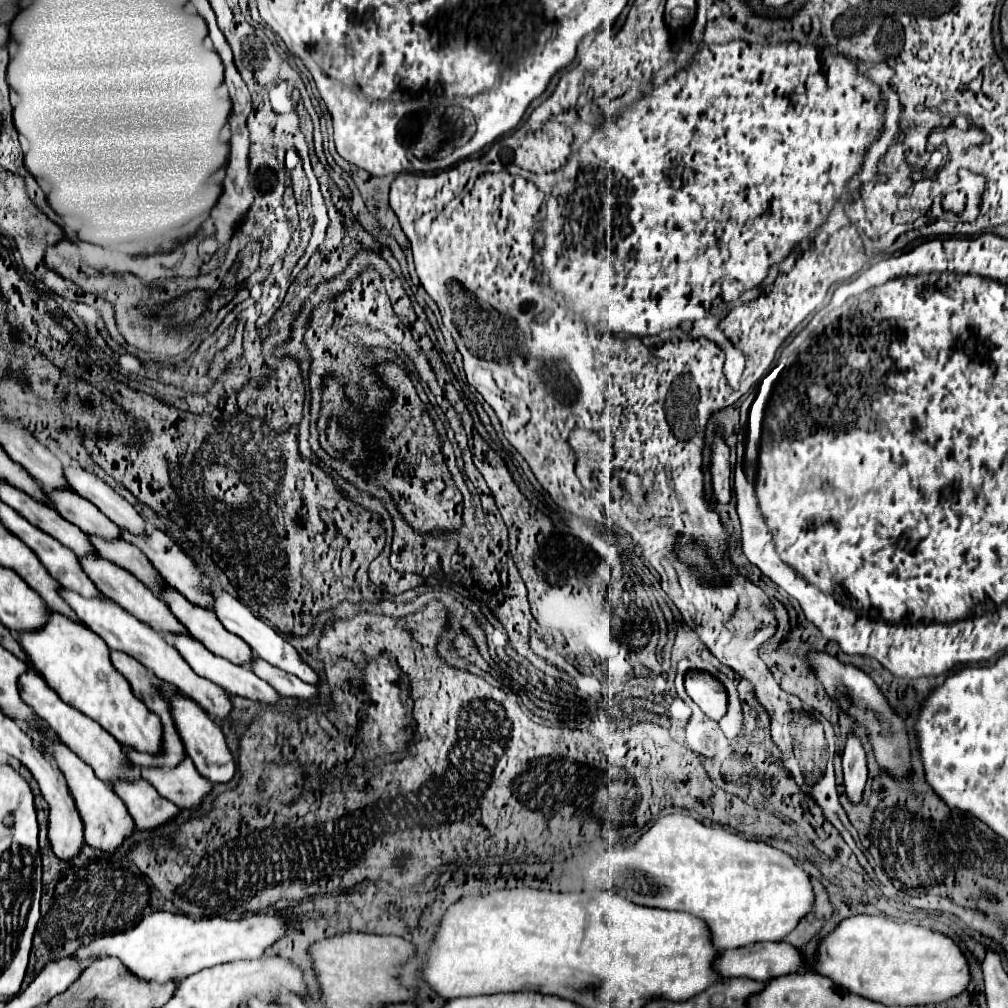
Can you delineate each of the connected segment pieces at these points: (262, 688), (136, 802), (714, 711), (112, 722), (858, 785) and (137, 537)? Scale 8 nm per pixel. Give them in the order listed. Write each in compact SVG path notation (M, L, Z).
M169 632L169 634L163 634L163 640L177 648L177 652L193 668L195 674L211 680L213 684L229 690L231 694L239 694L239 696L245 696L245 698L251 698L251 700L259 700L259 702L267 702L267 704L273 704L273 702L279 700L279 694L265 680L255 676L247 666L233 664L233 662L229 662L229 660L225 660L225 658L217 656L217 654L211 654L211 650L207 650L197 638L189 636L189 634L181 634L181 632Z
M121 778L115 780L111 786L115 794L125 802L137 828L149 830L161 826L167 820L175 818L175 814L179 812L173 802L159 796L159 792L143 778L135 778L135 780Z
M689 670L685 674L685 690L707 718L719 720L723 716L727 706L727 694L717 678L707 672Z
M47 610L45 626L17 632L17 640L33 670L43 676L63 702L101 724L123 746L131 746L139 752L159 752L159 718L131 694L127 680L111 666L107 644L95 632L55 610Z
M849 736L847 746L843 750L843 778L847 800L855 806L861 804L867 782L867 756L861 740L855 736Z
M147 526L147 532L145 532L145 534L133 534L133 532L123 530L123 528L119 528L119 530L121 530L121 538L123 538L125 542L131 542L133 546L137 546L137 548L149 558L149 562L157 568L157 572L159 572L171 586L177 586L179 592L187 594L187 600L191 600L191 602L197 604L197 606L209 608L209 604L211 604L209 594L203 592L203 590L199 590L199 586L201 586L201 572L199 572L199 568L195 566L195 562L193 562L165 532L161 532L161 530L153 528L153 526Z

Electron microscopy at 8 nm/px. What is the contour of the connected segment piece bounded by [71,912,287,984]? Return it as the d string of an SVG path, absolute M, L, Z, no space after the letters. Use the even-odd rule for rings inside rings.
M153 912L145 916L135 928L103 938L95 938L87 946L81 946L71 958L73 960L89 960L89 958L119 958L121 964L139 980L145 982L179 982L185 976L191 976L203 968L211 968L217 964L233 962L233 960L249 960L261 958L263 950L279 940L287 930L287 922L277 920L269 912L255 914L251 918L241 920L225 920L225 918L203 918L193 920L185 914L173 912Z

